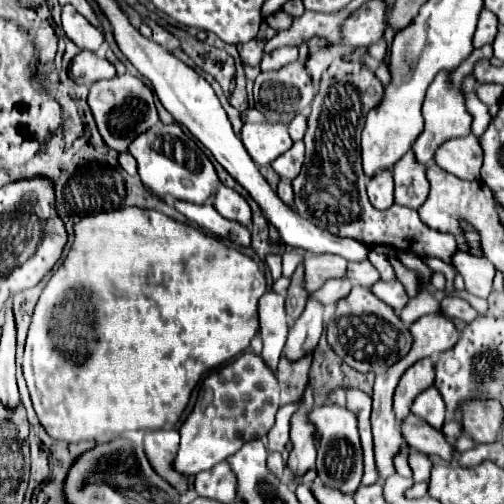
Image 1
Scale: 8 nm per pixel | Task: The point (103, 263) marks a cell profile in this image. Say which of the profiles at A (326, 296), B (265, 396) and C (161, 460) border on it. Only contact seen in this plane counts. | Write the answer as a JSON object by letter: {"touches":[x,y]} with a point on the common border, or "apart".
{"A":"apart","B":{"touches":[222,366]},"C":{"touches":[160,428]}}

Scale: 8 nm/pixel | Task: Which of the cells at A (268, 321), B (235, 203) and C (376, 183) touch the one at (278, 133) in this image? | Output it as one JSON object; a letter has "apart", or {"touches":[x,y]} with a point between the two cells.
{"A":"apart","B":"apart","C":"apart"}

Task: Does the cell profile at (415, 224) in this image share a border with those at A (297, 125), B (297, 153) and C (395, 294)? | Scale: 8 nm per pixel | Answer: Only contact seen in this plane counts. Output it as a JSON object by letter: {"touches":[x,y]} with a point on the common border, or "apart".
{"A":{"touches":[306,127]},"B":{"touches":[303,161]},"C":"apart"}

